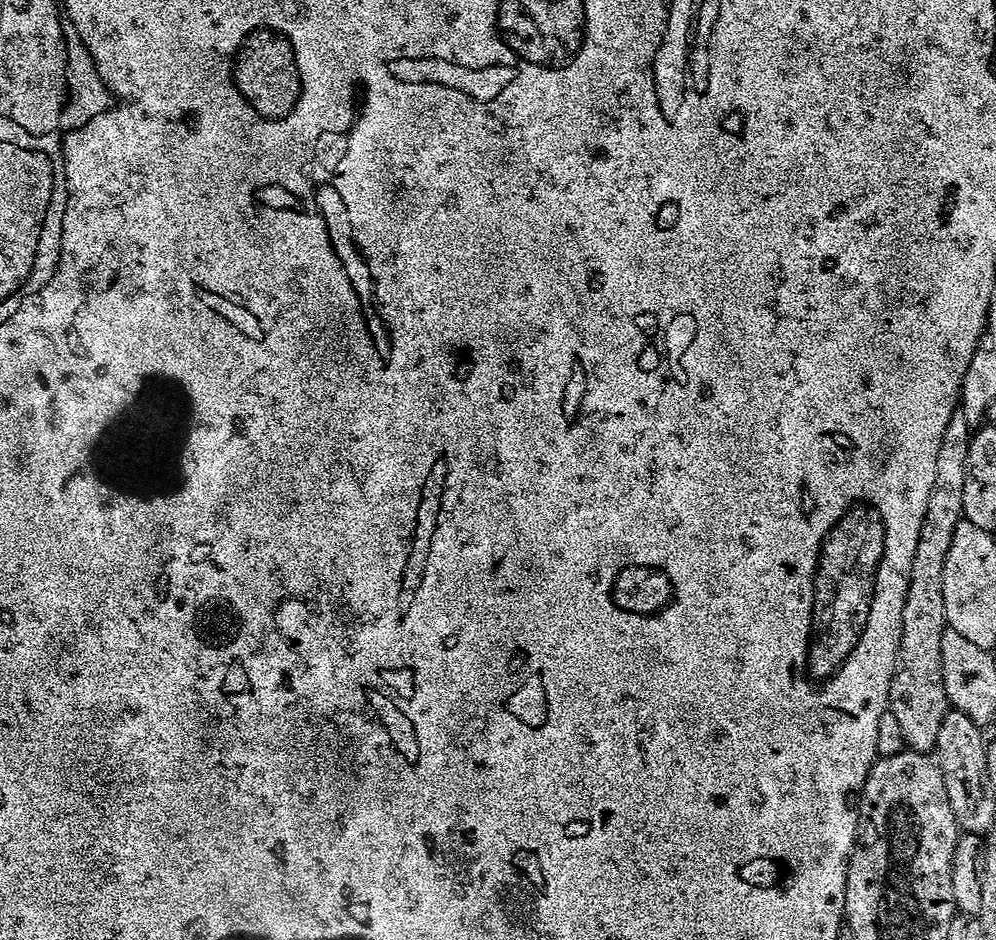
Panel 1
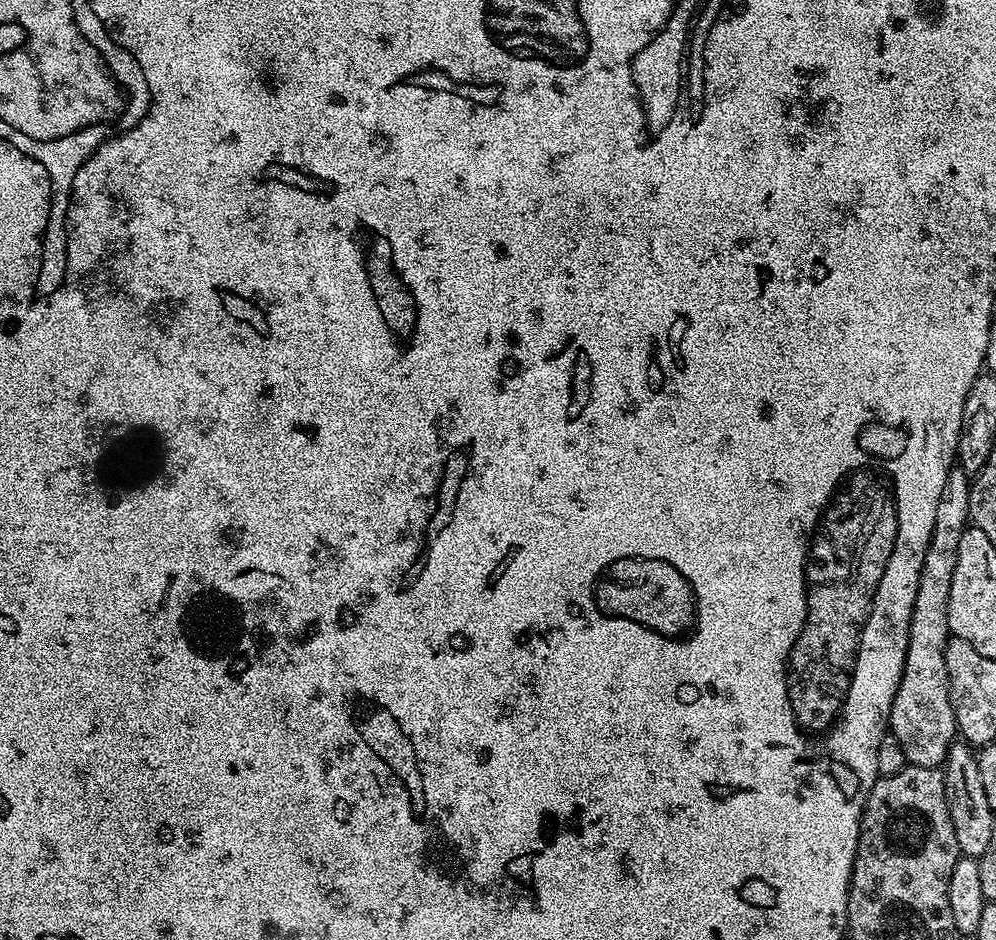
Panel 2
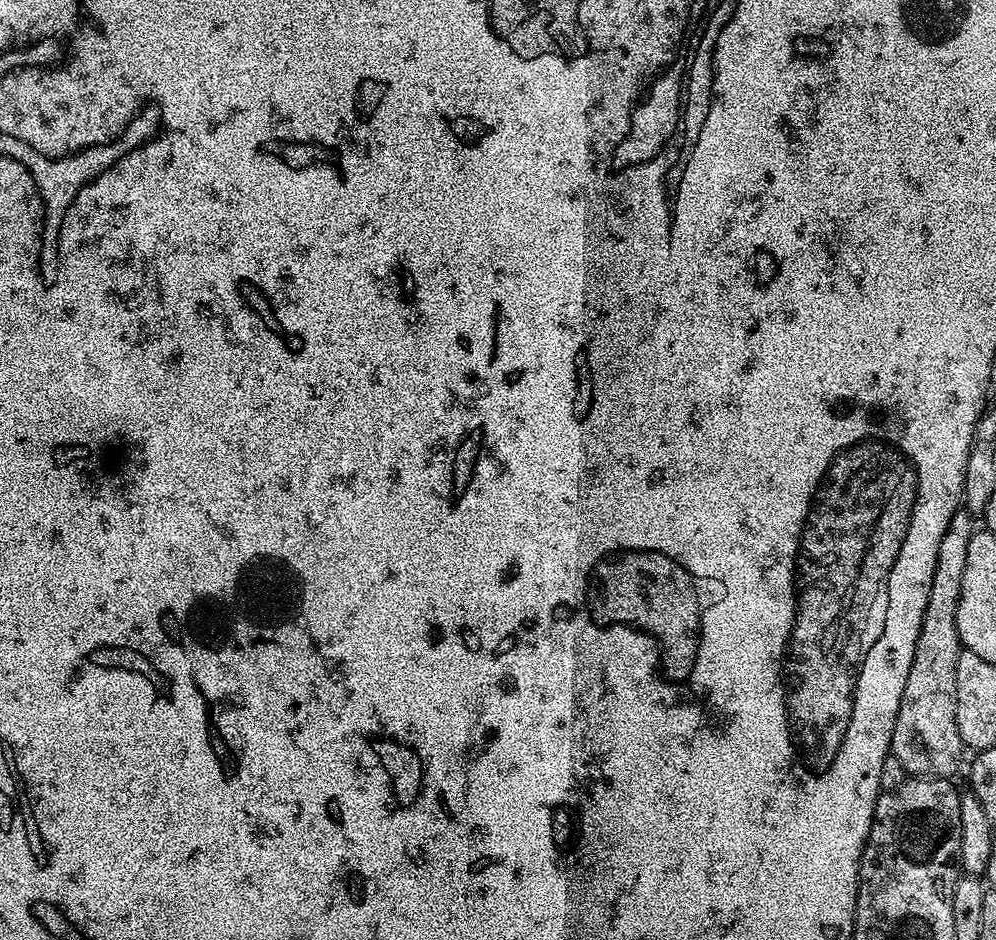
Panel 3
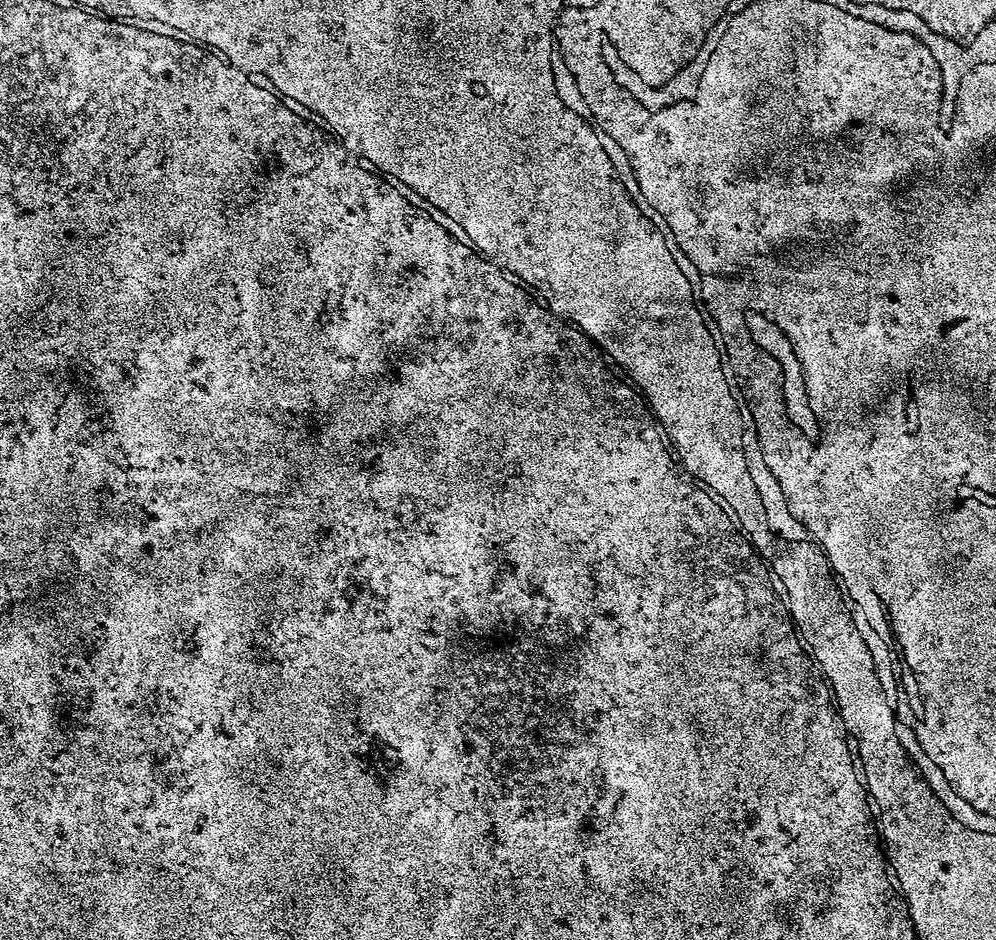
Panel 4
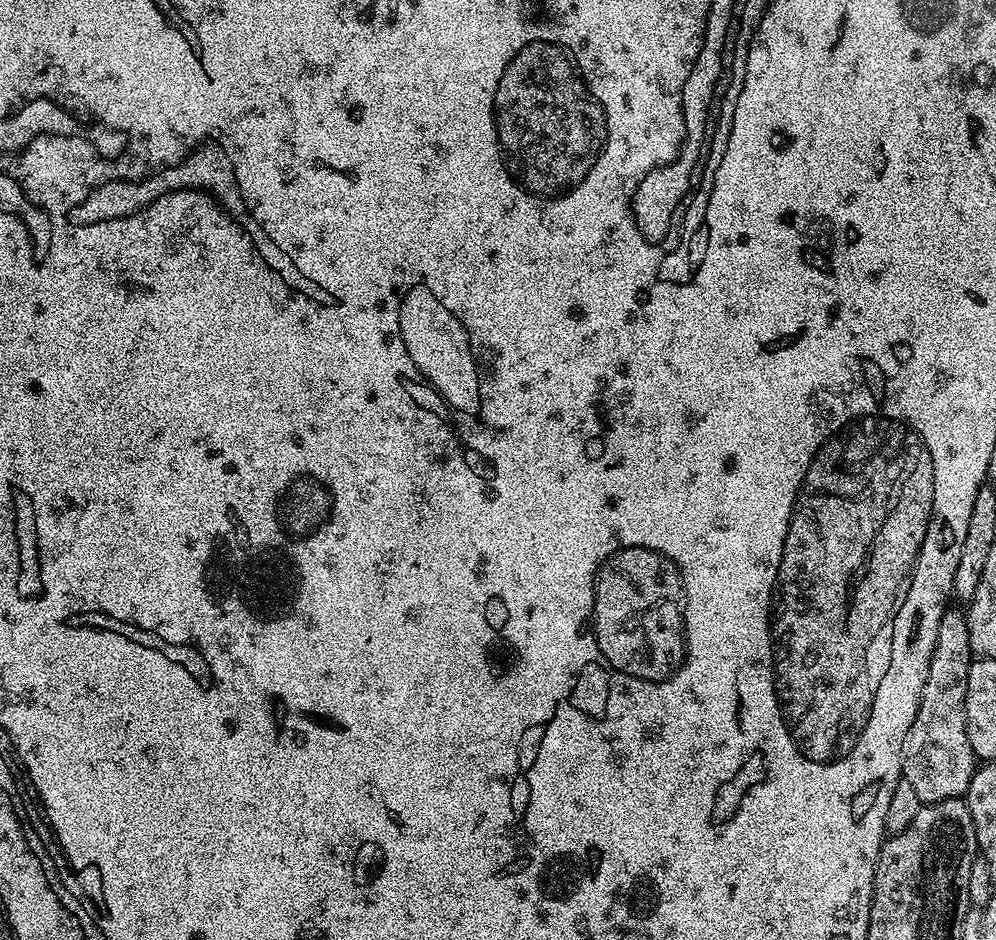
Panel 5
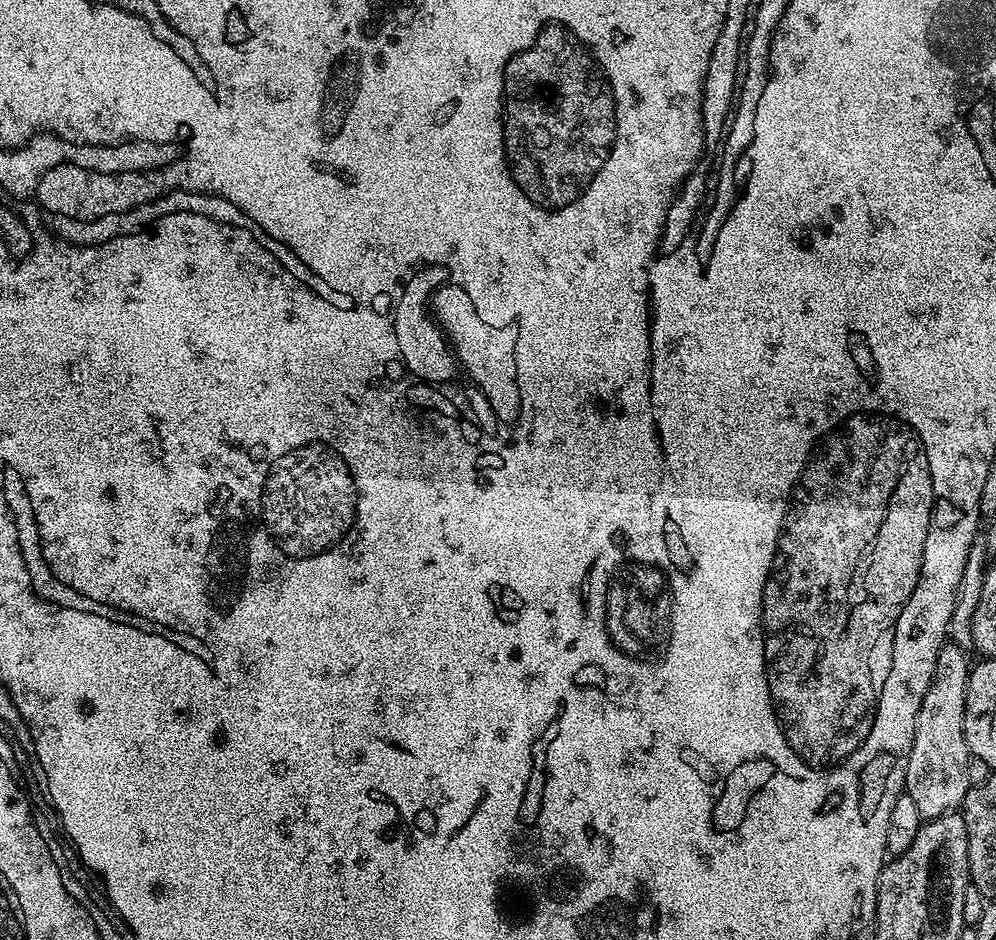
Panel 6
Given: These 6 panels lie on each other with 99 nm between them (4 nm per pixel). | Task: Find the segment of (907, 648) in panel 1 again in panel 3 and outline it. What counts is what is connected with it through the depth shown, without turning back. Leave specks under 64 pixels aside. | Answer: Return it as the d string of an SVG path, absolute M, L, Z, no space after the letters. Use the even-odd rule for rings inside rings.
M967 511L956 512L954 518L950 518L950 526L946 526L946 534L942 534L942 542L938 542L934 582L930 582L930 598L926 602L922 630L918 634L918 646L914 646L914 662L910 666L910 674L906 674L906 690L898 706L898 718L894 726L890 752L898 758L898 762L902 762L905 773L913 777L951 777L951 772L960 760L960 752L962 753L956 721L956 663L962 651L960 635L956 629L956 607L962 594L962 574L966 571L966 546L970 546L970 538L974 531L972 521L973 517Z

